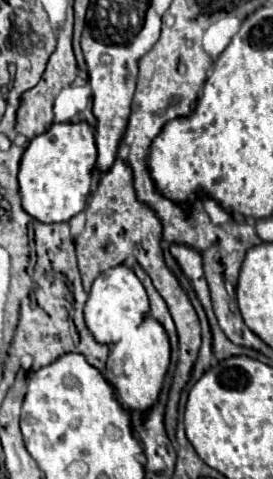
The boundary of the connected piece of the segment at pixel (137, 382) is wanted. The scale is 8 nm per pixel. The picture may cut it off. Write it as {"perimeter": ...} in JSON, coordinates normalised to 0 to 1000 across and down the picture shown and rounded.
{"perimeter":[[[538,662],[509,678],[495,699],[473,699],[421,716],[392,749],[392,791],[421,808],[436,837],[465,846],[480,858],[509,858],[524,866],[531,858],[546,858],[546,850],[560,850],[560,841],[575,841],[612,770],[619,770],[619,704],[560,662]]]}

